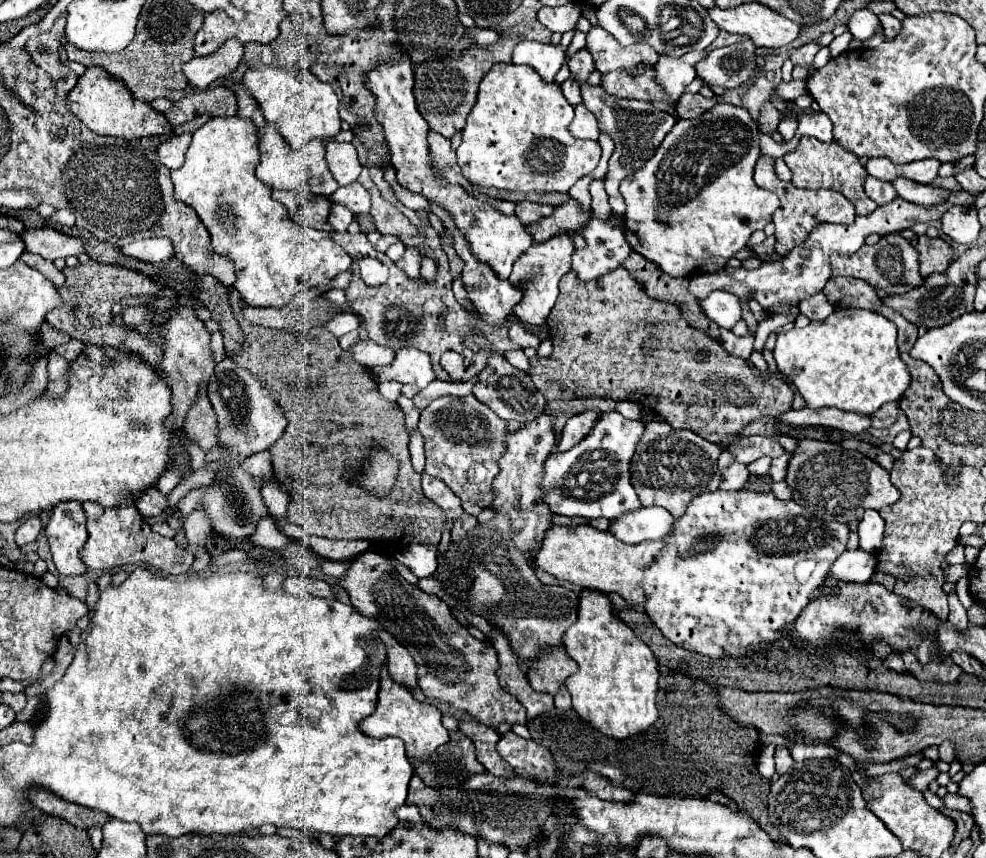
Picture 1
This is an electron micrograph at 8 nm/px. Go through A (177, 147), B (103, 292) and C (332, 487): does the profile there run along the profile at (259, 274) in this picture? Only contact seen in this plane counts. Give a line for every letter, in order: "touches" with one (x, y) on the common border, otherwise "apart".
A: touches (184, 154)
B: apart
C: touches (239, 294)

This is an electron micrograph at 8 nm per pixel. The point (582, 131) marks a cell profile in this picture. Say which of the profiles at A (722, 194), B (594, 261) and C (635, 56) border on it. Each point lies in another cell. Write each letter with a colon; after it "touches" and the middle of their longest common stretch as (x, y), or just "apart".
A: apart
B: apart
C: apart

